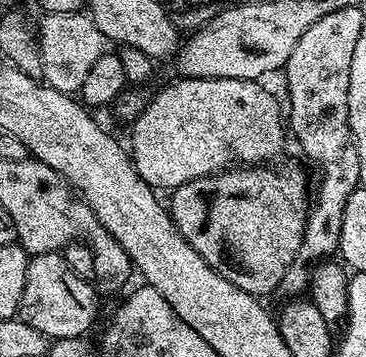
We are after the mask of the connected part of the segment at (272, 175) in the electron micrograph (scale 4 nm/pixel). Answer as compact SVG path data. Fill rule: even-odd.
M229 167L223 173L209 177L196 177L190 183L182 183L171 190L172 222L182 231L182 239L222 275L230 279L234 287L246 291L252 297L267 298L267 293L276 293L282 275L296 262L298 251L304 245L304 232L310 204L308 181L300 169L272 169L276 167Z

